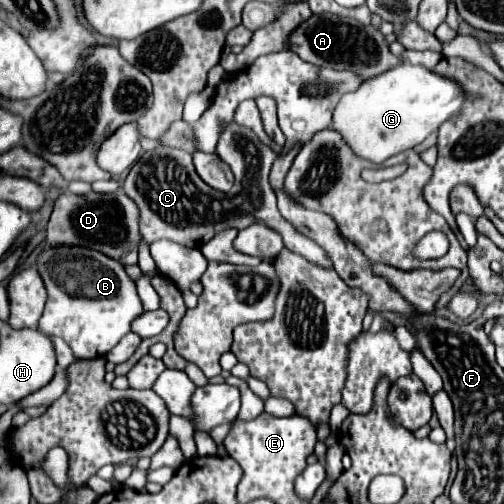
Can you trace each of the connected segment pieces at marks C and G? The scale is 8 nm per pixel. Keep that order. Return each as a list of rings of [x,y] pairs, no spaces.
[[[233,121],[221,125],[217,155],[231,165],[235,175],[235,185],[229,193],[215,191],[207,183],[187,183],[187,167],[179,167],[179,151],[163,151],[163,147],[157,147],[139,157],[123,183],[123,191],[139,207],[139,229],[147,243],[169,239],[187,247],[201,247],[227,227],[245,229],[255,221],[277,231],[287,249],[317,265],[331,267],[331,261],[325,257],[323,249],[319,249],[307,237],[301,237],[301,233],[295,233],[293,225],[287,225],[277,209],[277,199],[269,185],[271,165],[279,157],[277,151],[261,143],[261,139],[249,127],[241,127]]]
[[[403,61],[391,71],[363,81],[357,91],[345,93],[333,109],[331,127],[359,159],[381,165],[385,159],[419,145],[429,133],[437,131],[443,121],[461,113],[463,103],[465,93],[455,81]]]

